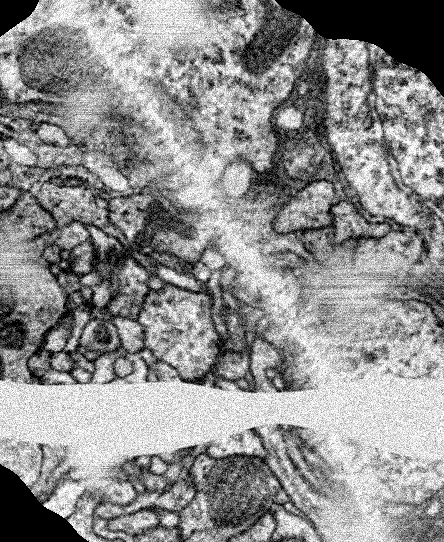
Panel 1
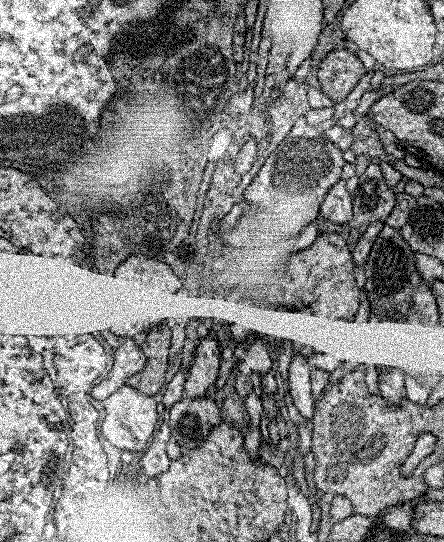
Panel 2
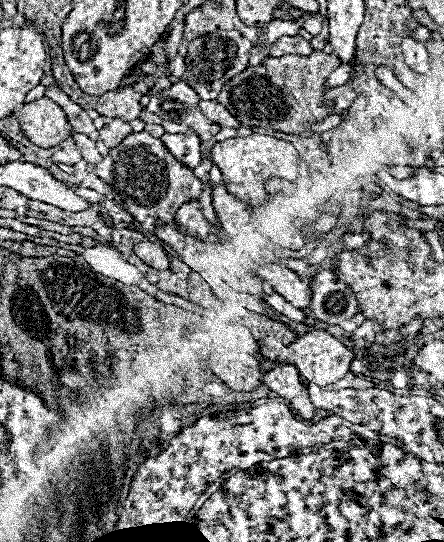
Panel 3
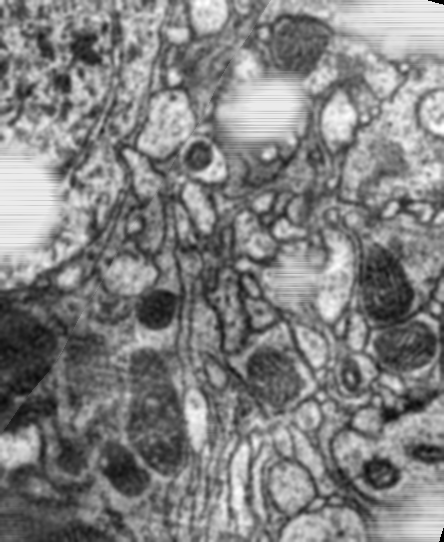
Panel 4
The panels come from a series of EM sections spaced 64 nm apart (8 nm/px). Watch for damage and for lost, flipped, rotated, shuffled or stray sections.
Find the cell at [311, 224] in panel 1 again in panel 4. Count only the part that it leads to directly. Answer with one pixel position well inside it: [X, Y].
[126, 271]

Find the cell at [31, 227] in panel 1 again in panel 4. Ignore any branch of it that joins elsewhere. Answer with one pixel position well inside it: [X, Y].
[292, 489]

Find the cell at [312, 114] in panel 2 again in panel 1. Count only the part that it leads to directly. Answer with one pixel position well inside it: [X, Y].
[72, 234]

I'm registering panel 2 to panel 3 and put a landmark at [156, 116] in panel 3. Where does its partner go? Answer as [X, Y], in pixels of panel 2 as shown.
[361, 171]

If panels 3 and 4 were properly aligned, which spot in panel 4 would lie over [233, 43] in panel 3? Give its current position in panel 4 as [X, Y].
[430, 333]

